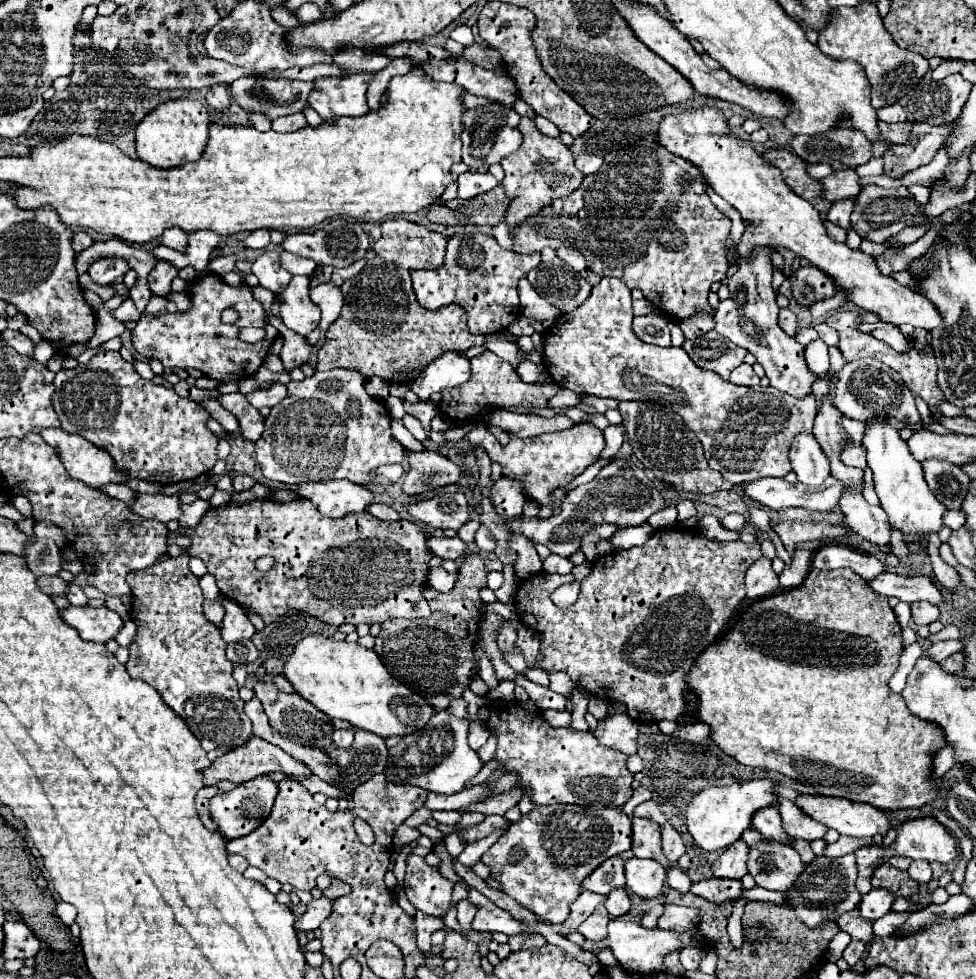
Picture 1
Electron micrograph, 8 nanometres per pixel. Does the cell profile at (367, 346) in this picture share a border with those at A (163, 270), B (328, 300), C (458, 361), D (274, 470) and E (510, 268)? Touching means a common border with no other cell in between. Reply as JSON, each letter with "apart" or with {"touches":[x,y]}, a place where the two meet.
{"A":"apart","B":{"touches":[336,318]},"C":{"touches":[430,364]},"D":{"touches":[344,367]},"E":{"touches":[467,321]}}

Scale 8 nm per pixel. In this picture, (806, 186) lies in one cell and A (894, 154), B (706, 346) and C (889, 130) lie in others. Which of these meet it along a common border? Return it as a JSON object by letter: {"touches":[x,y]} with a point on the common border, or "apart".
{"A":"apart","B":"apart","C":"apart"}

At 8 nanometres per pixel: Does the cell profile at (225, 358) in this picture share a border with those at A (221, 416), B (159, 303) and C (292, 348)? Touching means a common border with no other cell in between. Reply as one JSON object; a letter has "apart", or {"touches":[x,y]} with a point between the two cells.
{"A":"apart","B":{"touches":[160,313]},"C":{"touches":[277,330]}}

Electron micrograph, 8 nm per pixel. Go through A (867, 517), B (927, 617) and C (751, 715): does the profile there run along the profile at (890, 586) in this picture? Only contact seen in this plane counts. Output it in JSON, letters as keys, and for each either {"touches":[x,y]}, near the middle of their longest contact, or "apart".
{"A":"apart","B":{"touches":[926,601]},"C":{"touches":[874,592]}}

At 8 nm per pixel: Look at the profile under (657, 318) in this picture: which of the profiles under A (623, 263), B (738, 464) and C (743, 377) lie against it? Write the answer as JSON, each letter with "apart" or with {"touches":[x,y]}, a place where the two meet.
{"A":{"touches":[664,313]},"B":{"touches":[642,340]},"C":"apart"}

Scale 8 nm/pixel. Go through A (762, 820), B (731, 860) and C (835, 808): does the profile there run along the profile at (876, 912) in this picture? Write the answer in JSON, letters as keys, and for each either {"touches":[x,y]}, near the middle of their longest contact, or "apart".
{"A":"apart","B":"apart","C":"apart"}

